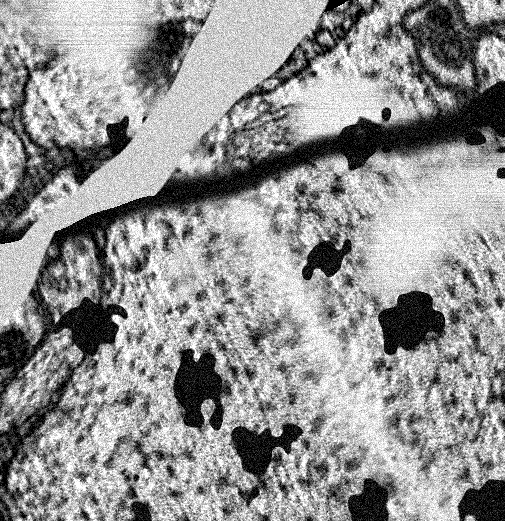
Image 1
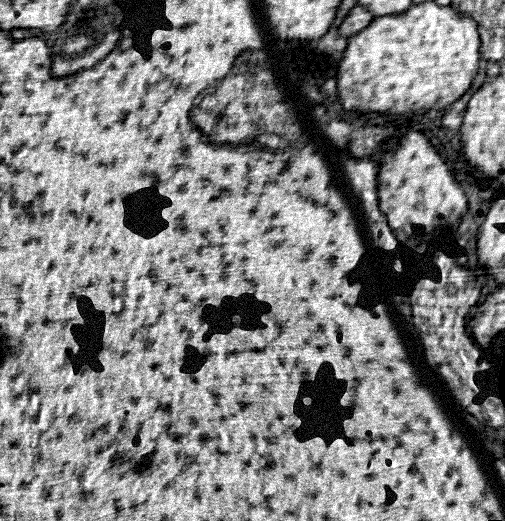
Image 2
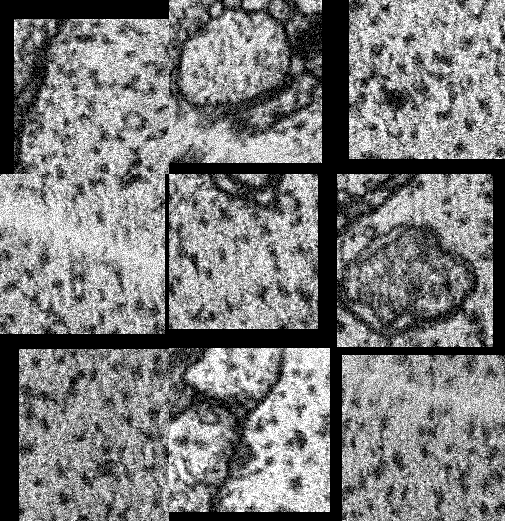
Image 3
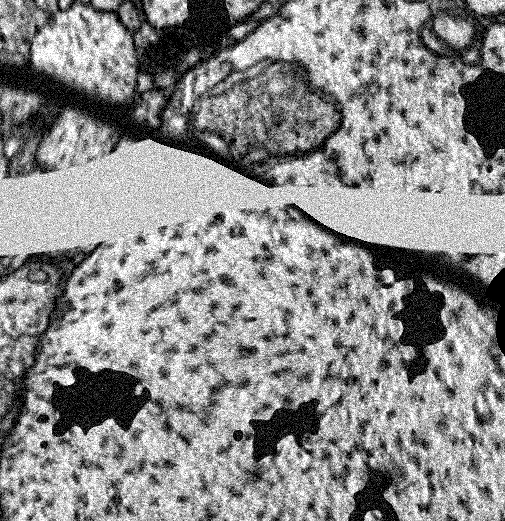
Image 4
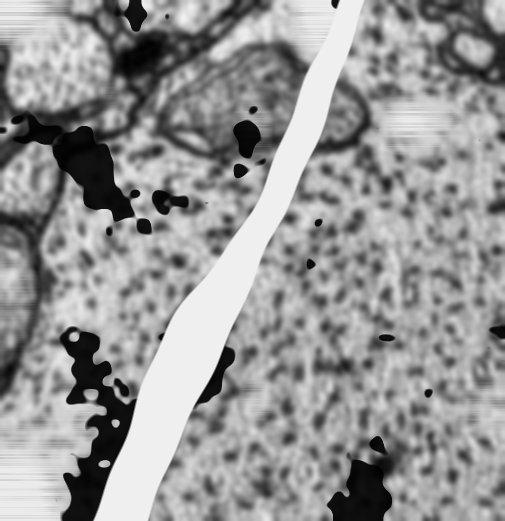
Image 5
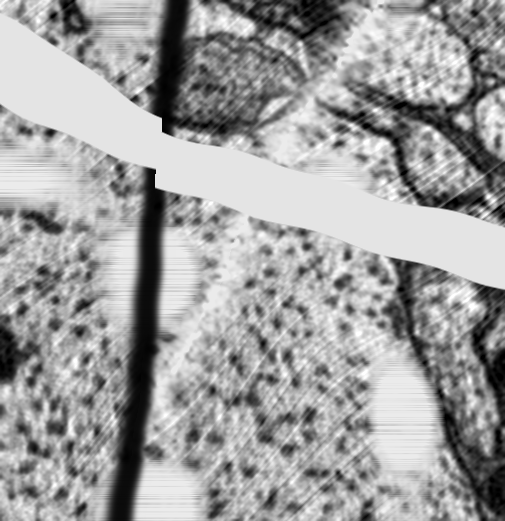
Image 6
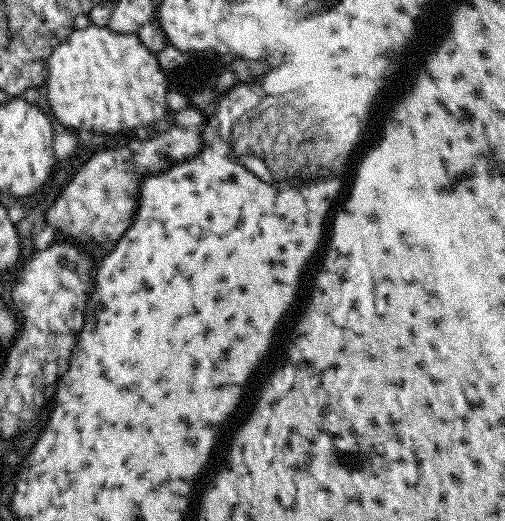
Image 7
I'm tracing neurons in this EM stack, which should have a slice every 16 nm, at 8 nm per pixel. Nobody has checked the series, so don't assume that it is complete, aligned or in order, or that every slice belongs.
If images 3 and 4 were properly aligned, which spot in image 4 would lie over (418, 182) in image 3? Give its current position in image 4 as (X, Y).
(286, 14)

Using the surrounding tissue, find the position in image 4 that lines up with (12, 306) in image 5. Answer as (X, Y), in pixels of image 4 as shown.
(18, 335)

